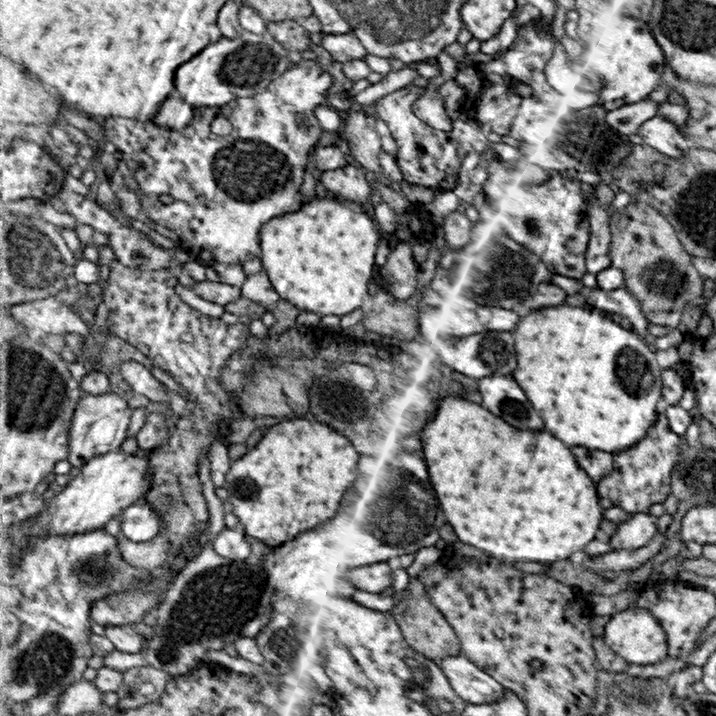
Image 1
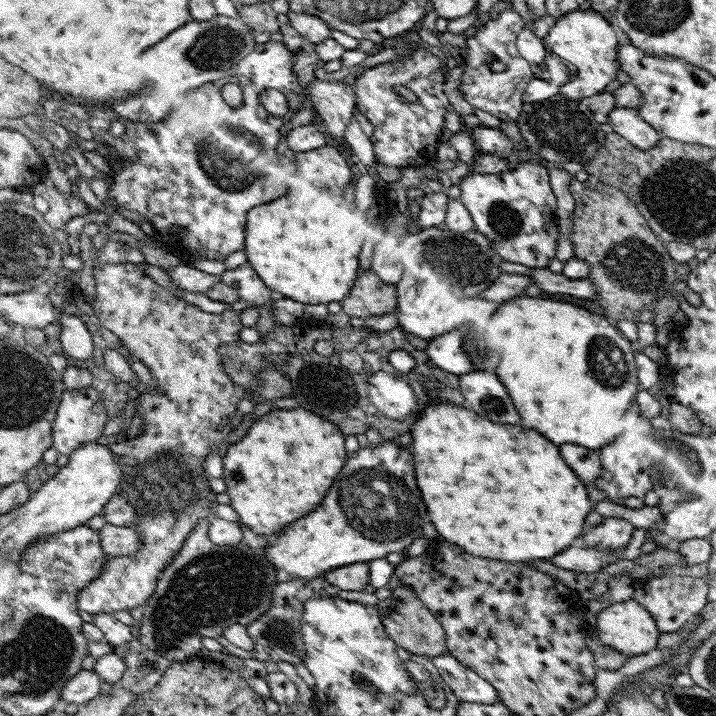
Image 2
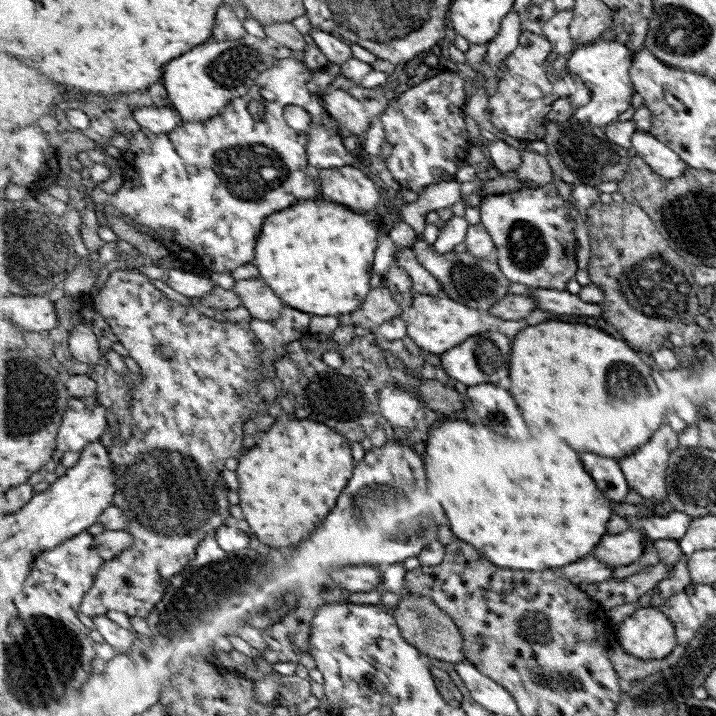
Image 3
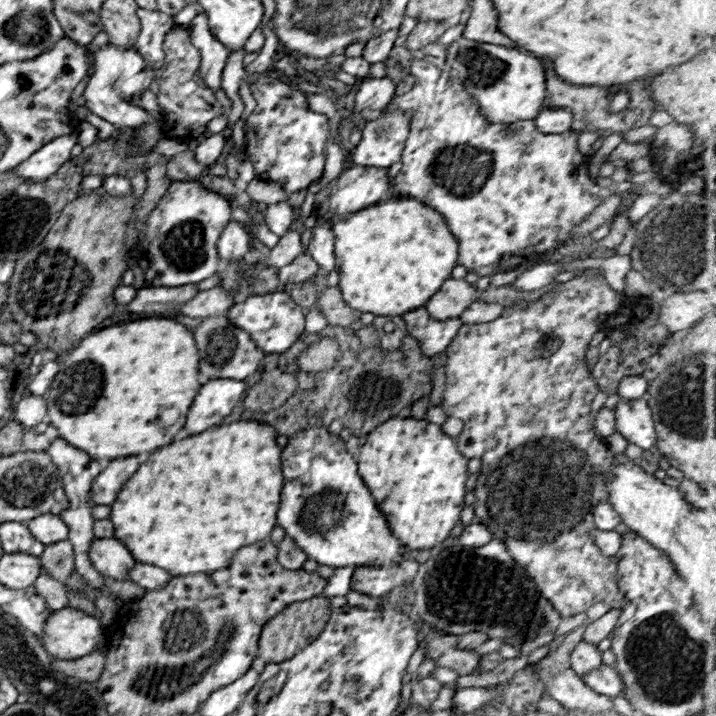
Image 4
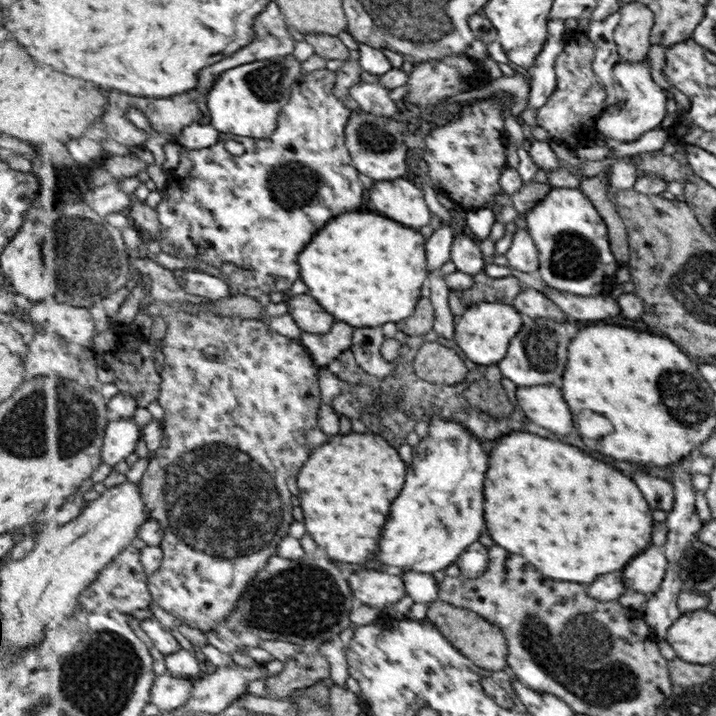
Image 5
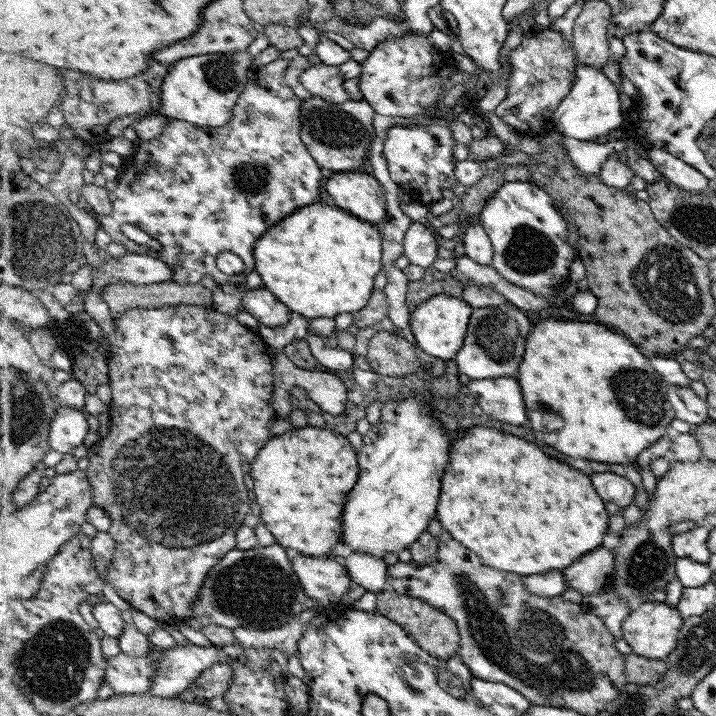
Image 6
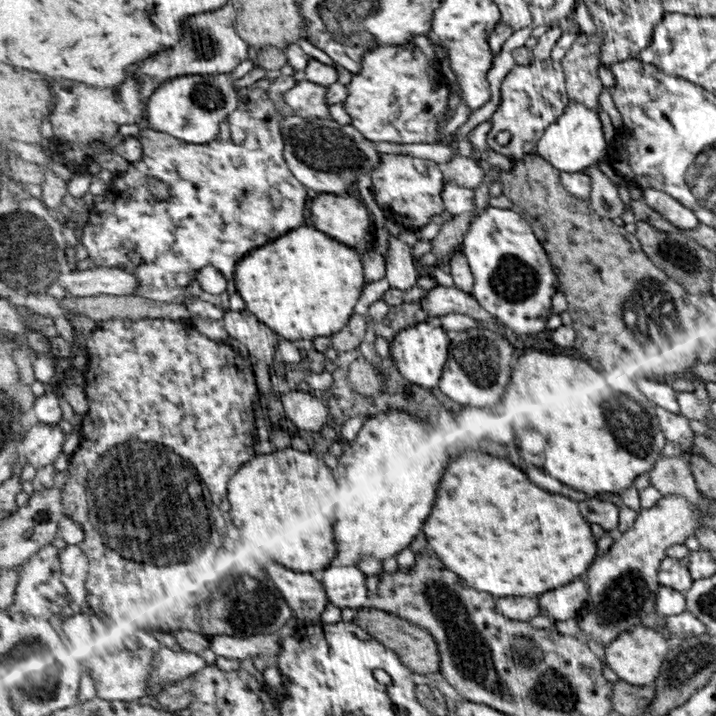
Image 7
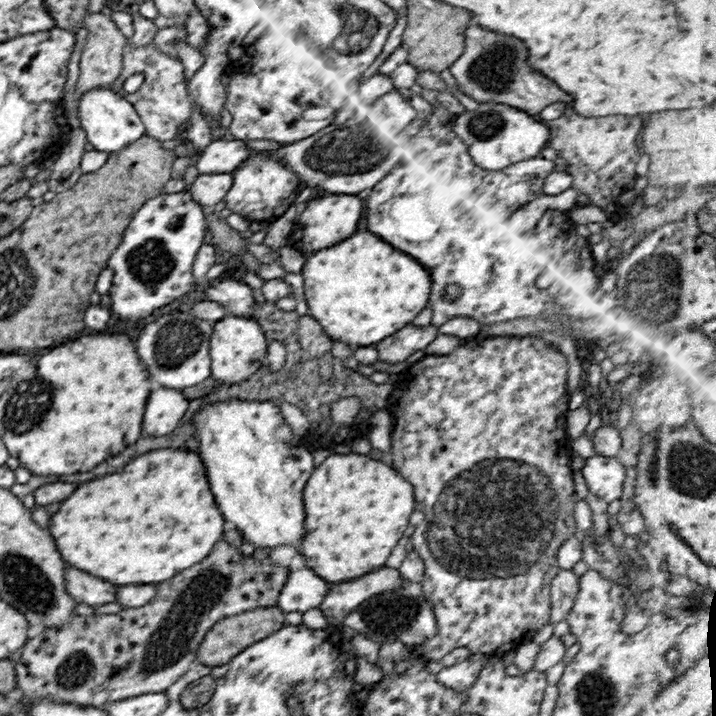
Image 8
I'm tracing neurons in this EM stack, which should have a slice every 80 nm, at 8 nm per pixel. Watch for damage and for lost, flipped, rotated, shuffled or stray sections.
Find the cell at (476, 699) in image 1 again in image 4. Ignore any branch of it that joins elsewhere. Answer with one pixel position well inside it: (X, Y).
(222, 701)

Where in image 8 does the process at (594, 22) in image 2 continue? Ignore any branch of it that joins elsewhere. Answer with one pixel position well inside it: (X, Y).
(109, 122)

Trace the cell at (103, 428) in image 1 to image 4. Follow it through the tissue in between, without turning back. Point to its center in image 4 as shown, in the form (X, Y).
(631, 419)

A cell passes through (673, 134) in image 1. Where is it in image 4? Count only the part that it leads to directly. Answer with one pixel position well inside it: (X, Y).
(43, 163)

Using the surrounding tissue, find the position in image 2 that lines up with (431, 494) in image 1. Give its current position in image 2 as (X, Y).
(415, 492)

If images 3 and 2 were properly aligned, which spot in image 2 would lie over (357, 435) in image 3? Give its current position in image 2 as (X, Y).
(349, 425)

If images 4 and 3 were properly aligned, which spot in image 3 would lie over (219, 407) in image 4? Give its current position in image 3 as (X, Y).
(490, 410)

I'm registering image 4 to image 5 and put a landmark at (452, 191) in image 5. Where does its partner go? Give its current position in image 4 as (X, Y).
(305, 182)

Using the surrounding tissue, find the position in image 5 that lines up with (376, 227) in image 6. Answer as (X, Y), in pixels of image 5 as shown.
(419, 237)

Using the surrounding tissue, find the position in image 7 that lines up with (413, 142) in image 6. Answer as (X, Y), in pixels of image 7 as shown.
(401, 166)

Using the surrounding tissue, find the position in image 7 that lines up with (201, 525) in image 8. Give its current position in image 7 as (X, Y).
(448, 531)

